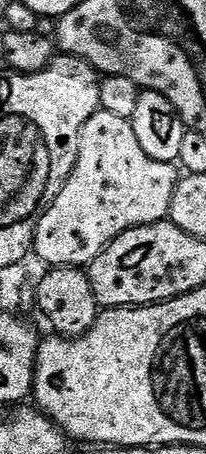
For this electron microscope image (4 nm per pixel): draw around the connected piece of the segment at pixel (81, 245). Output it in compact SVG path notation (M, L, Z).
M101 108L96 110L94 116L81 128L77 164L69 180L61 188L57 200L53 200L53 204L44 210L37 224L34 257L39 257L47 268L90 267L97 260L97 256L101 256L103 249L113 240L117 240L117 236L138 226L164 221L170 215L173 192L180 177L176 163L149 160L149 156L145 156L145 151L137 140L137 132L133 132L130 118L113 116L113 112L105 112Z

